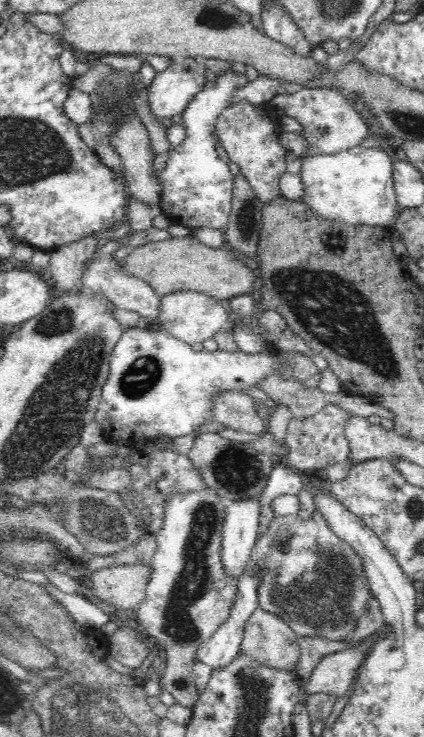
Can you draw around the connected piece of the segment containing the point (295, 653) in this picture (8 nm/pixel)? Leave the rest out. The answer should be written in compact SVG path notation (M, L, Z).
M258 607L244 626L240 651L276 669L292 671L301 655L297 634L282 617Z

